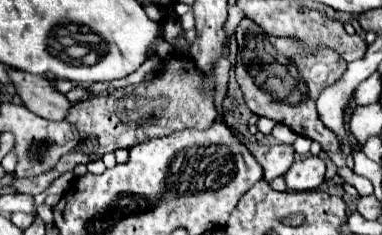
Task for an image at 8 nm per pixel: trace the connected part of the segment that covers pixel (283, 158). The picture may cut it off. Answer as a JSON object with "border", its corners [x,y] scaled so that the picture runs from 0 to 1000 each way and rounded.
{"border":[[[607,553],[607,566],[654,634],[654,651],[670,668],[670,685],[686,702],[691,719],[691,762],[712,770],[733,745],[743,745],[759,702],[770,694],[770,626],[764,617],[717,617],[717,626],[686,626],[675,609],[654,609],[654,596],[641,587],[628,566]]]}

